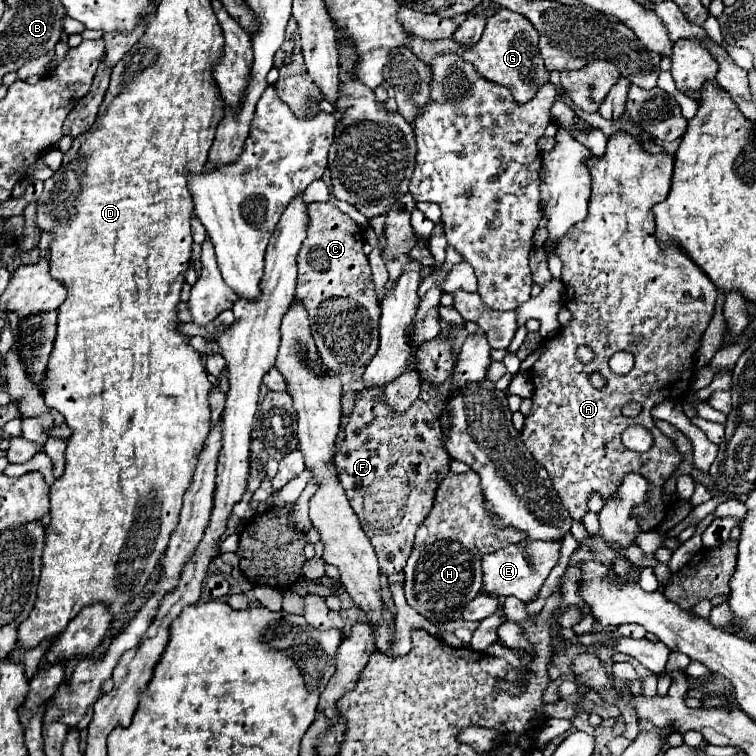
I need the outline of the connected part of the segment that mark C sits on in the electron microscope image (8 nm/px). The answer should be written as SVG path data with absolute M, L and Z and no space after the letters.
M333 201L311 203L309 215L311 225L297 257L299 275L295 295L309 311L311 333L323 365L341 375L353 373L371 361L379 345L381 307L373 289L369 259L363 253L365 235L363 229L349 215L341 213Z

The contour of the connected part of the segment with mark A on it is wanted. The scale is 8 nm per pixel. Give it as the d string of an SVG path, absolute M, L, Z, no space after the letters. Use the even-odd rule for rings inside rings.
M615 131L607 139L605 155L593 155L587 161L587 169L591 175L589 215L581 223L571 227L571 231L557 247L557 257L563 261L561 279L565 285L565 307L571 311L573 319L561 329L559 337L549 339L547 349L531 369L531 381L535 387L531 399L533 411L525 419L521 439L531 455L547 469L561 503L577 521L581 521L581 517L589 511L587 495L591 491L599 493L605 499L617 489L621 477L627 471L641 473L651 483L651 493L647 505L637 507L635 515L643 517L643 531L651 531L667 515L667 507L661 499L661 487L683 459L671 439L659 433L659 429L653 425L651 409L663 399L679 401L689 391L693 375L693 355L713 315L717 287L701 271L701 267L697 267L697 263L689 255L685 255L683 249L679 249L677 245L663 247L655 237L655 219L651 207L657 201L663 201L671 191L673 155L649 153L633 133ZM579 345L589 345L595 351L595 359L591 363L585 365L577 361L575 349ZM617 351L629 351L635 357L635 367L627 375L617 375L609 369L609 359ZM593 371L599 371L605 377L607 385L603 389L595 389L589 383L589 375ZM631 401L643 407L637 417L625 417L621 413L623 405ZM629 425L643 425L645 429L649 429L655 439L649 451L637 453L621 443L621 433Z

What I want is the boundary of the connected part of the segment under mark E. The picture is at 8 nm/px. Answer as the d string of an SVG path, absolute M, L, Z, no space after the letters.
M557 539L557 541L531 541L529 549L527 549L529 557L523 555L521 545L511 545L511 547L505 547L503 551L483 555L483 591L491 593L491 595L499 595L499 597L515 595L517 599L529 603L539 593L549 571L559 563L561 545L563 545L561 539Z

